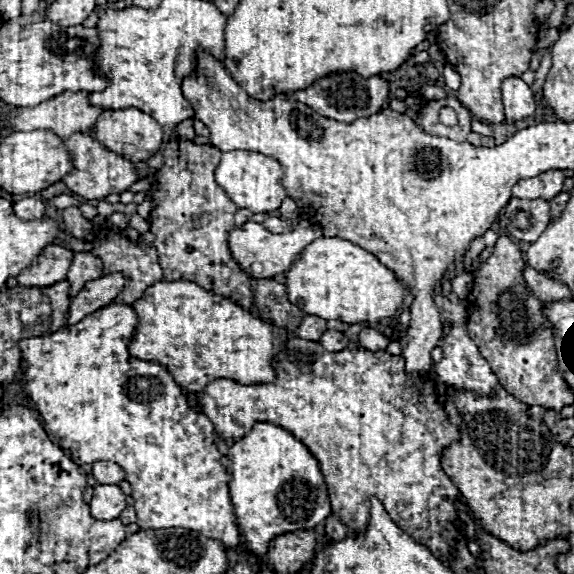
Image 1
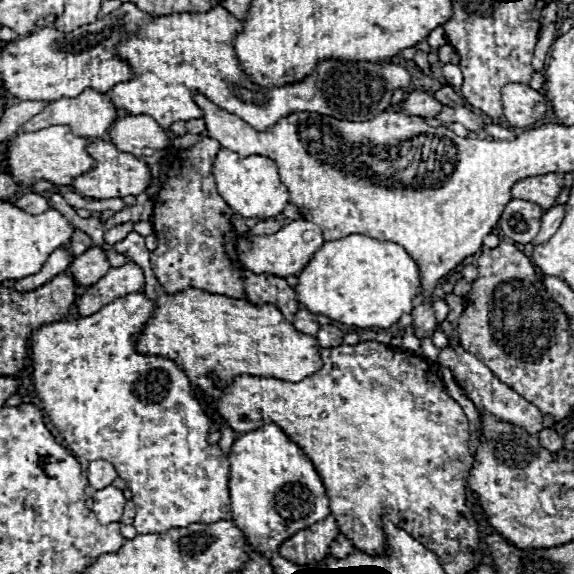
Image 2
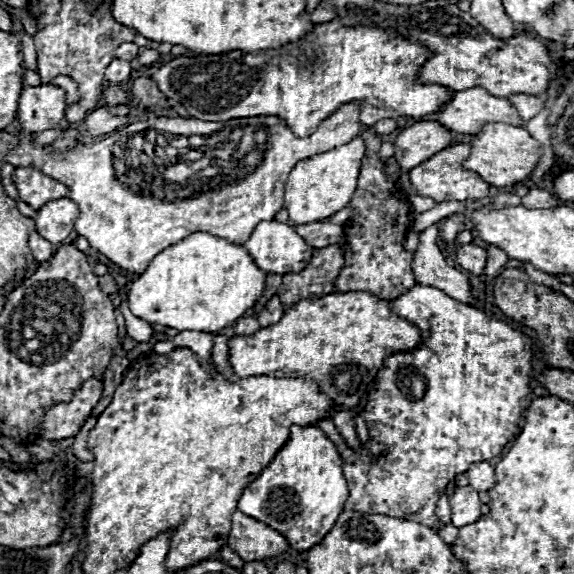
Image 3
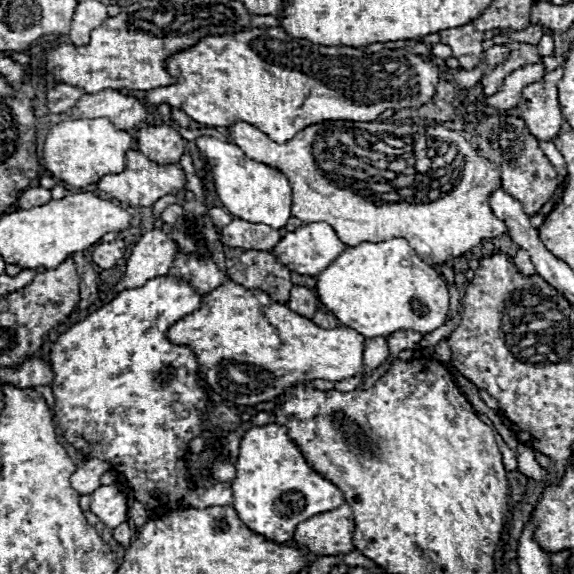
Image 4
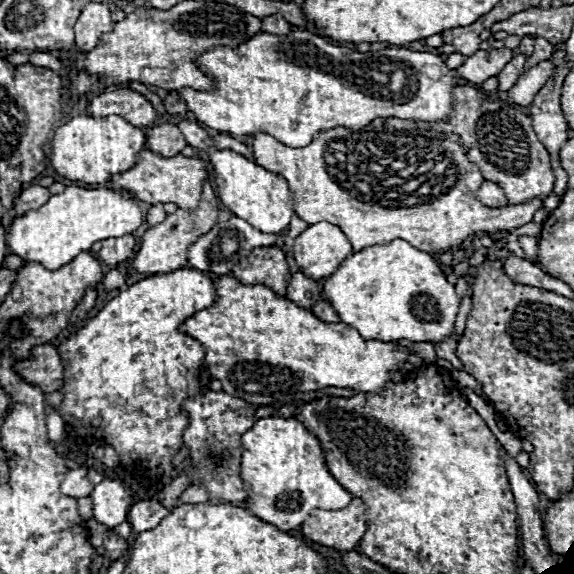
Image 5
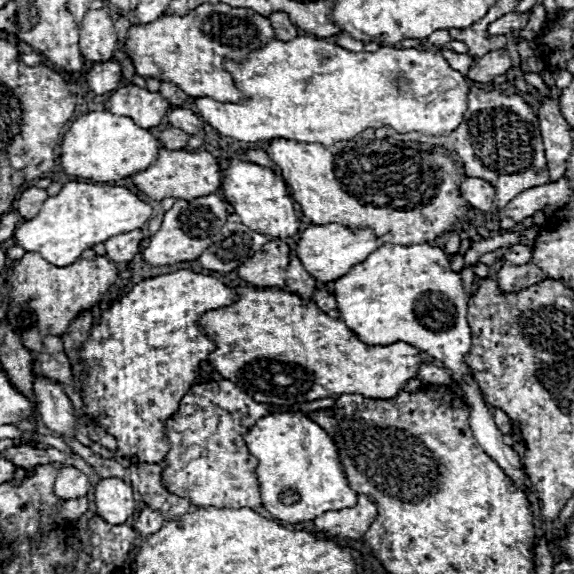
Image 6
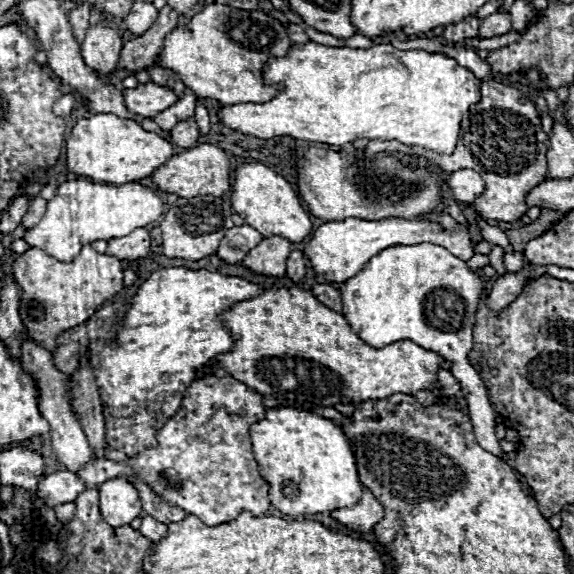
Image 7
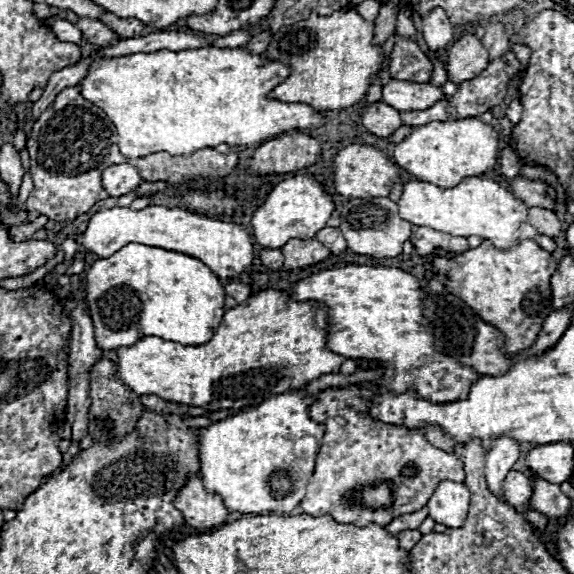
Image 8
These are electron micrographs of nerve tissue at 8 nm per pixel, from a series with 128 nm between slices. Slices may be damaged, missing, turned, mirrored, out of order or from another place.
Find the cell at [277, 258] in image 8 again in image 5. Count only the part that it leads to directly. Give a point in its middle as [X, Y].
[304, 290]

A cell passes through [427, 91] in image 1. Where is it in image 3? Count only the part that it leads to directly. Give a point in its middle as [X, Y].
[114, 96]

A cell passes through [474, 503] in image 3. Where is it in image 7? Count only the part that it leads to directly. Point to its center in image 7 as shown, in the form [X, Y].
[120, 504]

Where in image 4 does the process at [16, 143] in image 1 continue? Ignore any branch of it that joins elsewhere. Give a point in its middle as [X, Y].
[78, 152]

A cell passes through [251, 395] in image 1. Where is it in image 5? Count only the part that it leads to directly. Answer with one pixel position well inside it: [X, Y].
[439, 505]

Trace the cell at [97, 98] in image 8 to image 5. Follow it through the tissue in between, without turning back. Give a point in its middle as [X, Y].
[293, 87]

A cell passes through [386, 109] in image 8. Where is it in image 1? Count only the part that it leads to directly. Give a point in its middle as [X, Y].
[130, 132]

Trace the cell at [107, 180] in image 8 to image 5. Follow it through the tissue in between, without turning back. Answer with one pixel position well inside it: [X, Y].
[490, 196]

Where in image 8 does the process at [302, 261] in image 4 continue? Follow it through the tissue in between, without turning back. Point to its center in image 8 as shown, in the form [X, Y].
[226, 249]

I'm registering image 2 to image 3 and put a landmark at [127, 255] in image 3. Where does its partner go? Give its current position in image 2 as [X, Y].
[446, 255]

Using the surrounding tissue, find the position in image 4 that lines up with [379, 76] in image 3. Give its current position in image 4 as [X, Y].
[194, 76]

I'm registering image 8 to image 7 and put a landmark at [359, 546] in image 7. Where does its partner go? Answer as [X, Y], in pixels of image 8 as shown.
[214, 546]

